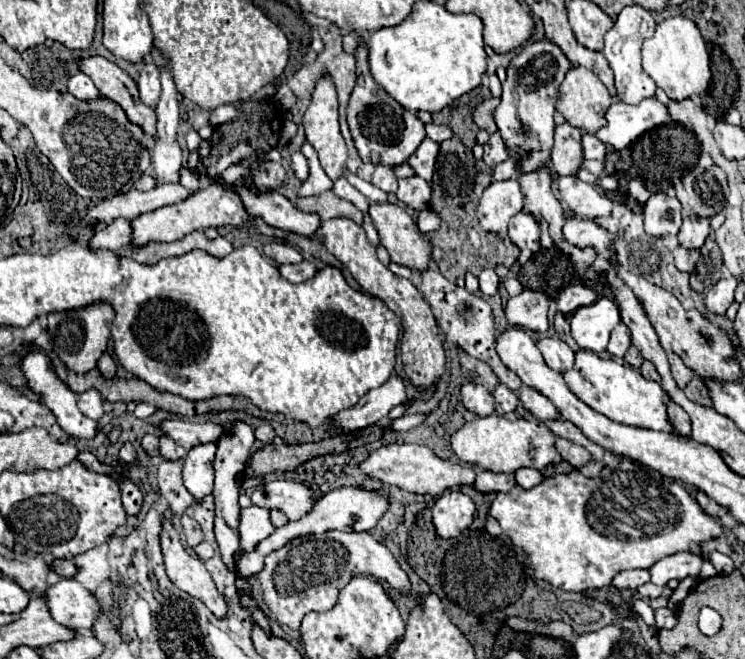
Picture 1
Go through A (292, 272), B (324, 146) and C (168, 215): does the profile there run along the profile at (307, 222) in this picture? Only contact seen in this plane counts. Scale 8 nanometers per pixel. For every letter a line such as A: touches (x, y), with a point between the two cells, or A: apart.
A: apart
B: apart
C: touches (242, 201)

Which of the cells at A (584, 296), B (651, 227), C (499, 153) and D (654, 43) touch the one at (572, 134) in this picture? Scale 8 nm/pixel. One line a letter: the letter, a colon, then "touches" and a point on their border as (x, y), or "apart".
A: apart
B: apart
C: apart
D: apart

